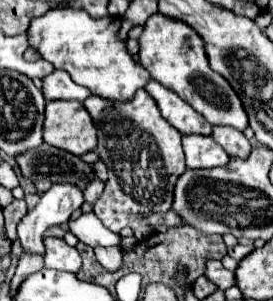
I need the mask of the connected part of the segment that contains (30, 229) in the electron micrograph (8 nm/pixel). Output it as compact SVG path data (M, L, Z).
M57 183L45 191L39 203L21 219L17 233L23 251L41 253L45 231L69 221L71 213L83 205L83 191L73 183Z

